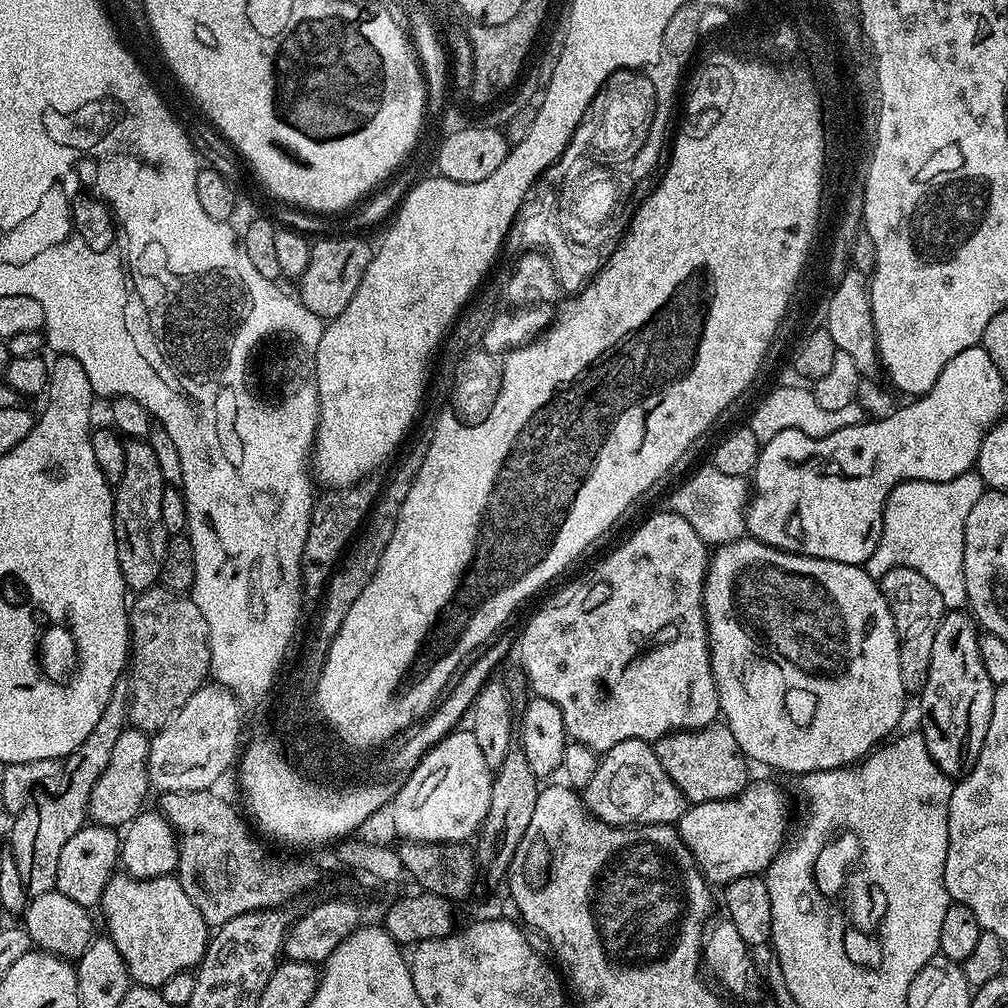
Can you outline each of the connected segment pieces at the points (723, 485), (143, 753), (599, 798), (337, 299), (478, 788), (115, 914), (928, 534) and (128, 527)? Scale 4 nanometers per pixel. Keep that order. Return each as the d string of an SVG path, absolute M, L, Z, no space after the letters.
M712 463L704 464L673 494L669 507L690 522L690 526L697 530L705 544L729 544L745 535L750 486L743 476L724 474Z
M131 726L125 728L121 737L118 738L118 742L114 745L114 754L110 756L106 770L102 770L102 774L96 779L94 790L90 790L88 815L91 823L120 830L131 824L135 816L140 815L145 807L144 799L147 798L148 792L150 793L149 758L149 733Z
M627 740L610 746L610 750L599 757L594 778L590 778L582 790L582 799L584 807L596 819L615 828L638 824L675 825L690 806L670 774L662 770L655 747L646 740Z
M347 235L315 241L310 250L310 262L306 262L306 270L298 281L298 299L304 303L306 310L318 314L325 322L333 320L342 314L342 310L346 310L346 306L350 306L350 298L354 298L362 282L362 274L366 274L366 266L370 266L372 261L373 245L359 240L359 235Z
M453 730L441 738L418 762L417 768L410 774L406 786L398 790L392 799L392 828L404 842L414 844L450 844L468 842L480 831L486 818L486 810L490 810L490 790L494 770L486 762L482 750L478 747L478 738L470 730Z
M127 874L113 875L98 905L108 923L106 935L118 946L133 985L162 987L174 974L195 969L208 949L210 925L198 914L175 875L139 880Z
M975 471L950 482L907 480L894 486L886 502L882 538L874 554L870 554L872 572L886 574L895 568L918 570L942 594L945 609L963 609L968 602L964 573L966 517L985 490L984 480Z
M129 439L126 450L126 471L122 482L114 485L112 497L112 517L114 518L114 538L118 550L118 566L122 570L125 589L139 594L148 588L157 587L162 570L162 558L166 554L170 533L162 526L162 494L165 482L154 450L147 439Z

